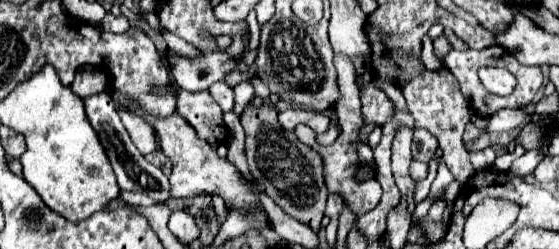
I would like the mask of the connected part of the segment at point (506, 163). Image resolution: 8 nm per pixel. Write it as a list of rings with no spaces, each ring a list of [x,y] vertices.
[[[519,144],[515,146],[515,150],[512,153],[506,153],[504,155],[496,157],[493,164],[491,165],[492,170],[497,172],[509,171],[512,162],[522,156],[525,153],[525,148]]]

